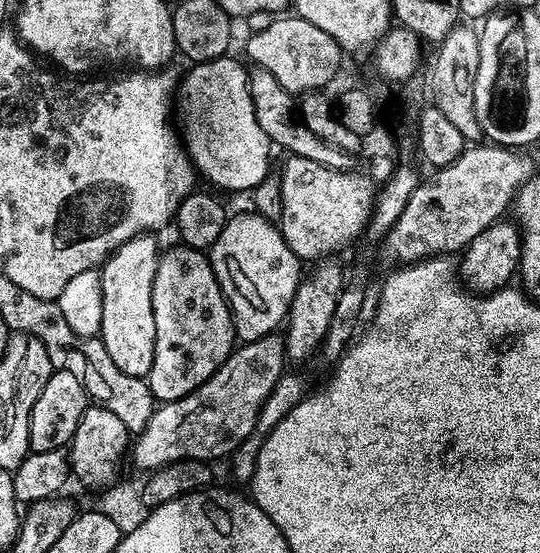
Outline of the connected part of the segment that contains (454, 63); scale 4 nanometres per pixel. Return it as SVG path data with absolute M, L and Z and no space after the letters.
M457 26L450 30L445 40L439 41L436 57L432 60L432 100L431 103L462 134L465 142L481 139L480 123L474 110L474 78L478 74L478 50L480 37L477 29Z

